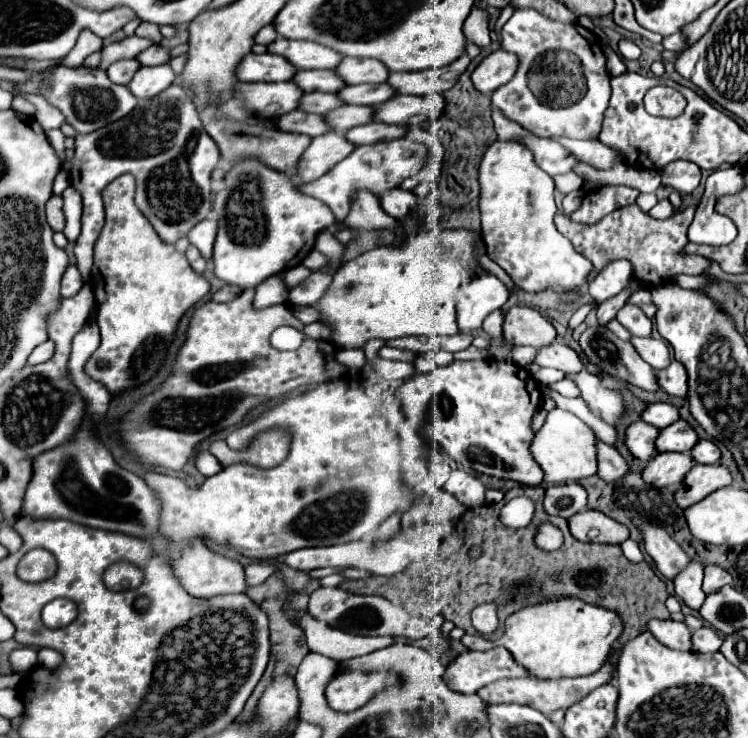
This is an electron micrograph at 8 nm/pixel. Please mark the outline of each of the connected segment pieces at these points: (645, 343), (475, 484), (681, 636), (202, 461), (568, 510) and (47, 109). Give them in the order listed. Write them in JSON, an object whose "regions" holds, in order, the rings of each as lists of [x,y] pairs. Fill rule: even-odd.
{"regions":[[[[632,337],[632,345],[640,353],[640,357],[646,363],[650,363],[656,371],[666,369],[670,365],[670,349],[668,349],[668,345],[662,339]]],[[[452,471],[444,489],[466,507],[478,507],[484,503],[484,485],[466,471]]],[[[652,619],[648,623],[648,631],[666,647],[678,649],[678,651],[690,651],[690,629],[684,623],[678,621],[658,621]]],[[[200,451],[200,453],[194,457],[194,463],[196,463],[196,469],[198,469],[202,475],[206,475],[206,477],[216,475],[216,473],[222,469],[220,463],[218,463],[218,459],[216,459],[210,451]]],[[[574,481],[560,483],[560,485],[550,485],[546,487],[546,497],[544,497],[544,509],[548,515],[556,517],[572,517],[578,511],[586,509],[586,491]]],[[[24,93],[24,97],[36,107],[36,121],[44,127],[44,131],[50,131],[50,129],[58,129],[62,123],[64,123],[64,115],[52,107],[44,97],[40,95],[28,95]]]]}

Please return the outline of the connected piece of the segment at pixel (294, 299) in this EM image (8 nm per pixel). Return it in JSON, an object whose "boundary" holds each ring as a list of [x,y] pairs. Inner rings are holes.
{"boundary":[[[314,271],[304,283],[290,289],[290,303],[300,306],[314,305],[316,299],[320,299],[320,295],[328,289],[330,281],[332,281],[330,273]]]}

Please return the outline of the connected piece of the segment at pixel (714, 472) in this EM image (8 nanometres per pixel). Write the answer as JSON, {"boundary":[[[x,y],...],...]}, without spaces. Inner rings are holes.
{"boundary":[[[694,465],[686,473],[680,489],[674,493],[674,501],[680,509],[686,509],[730,483],[732,477],[724,465]]]}

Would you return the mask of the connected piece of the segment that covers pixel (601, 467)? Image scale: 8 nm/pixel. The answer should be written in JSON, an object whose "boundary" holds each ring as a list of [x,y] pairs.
{"boundary":[[[596,441],[596,461],[598,461],[598,475],[604,481],[616,481],[628,471],[628,463],[618,455],[618,451],[604,441]]]}

